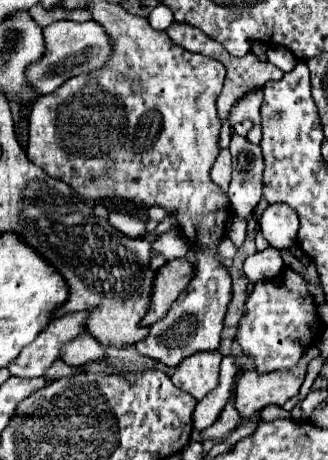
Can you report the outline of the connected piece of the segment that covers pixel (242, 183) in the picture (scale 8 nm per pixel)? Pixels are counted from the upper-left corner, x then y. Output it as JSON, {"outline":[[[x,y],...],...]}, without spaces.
{"outline":[[[232,134],[230,142],[232,154],[232,182],[230,182],[230,204],[236,216],[248,218],[262,198],[262,174],[264,158],[260,146],[250,144],[246,136]]]}

